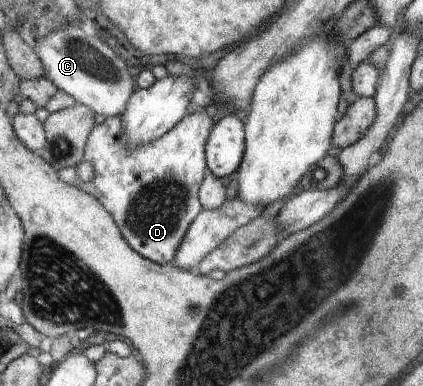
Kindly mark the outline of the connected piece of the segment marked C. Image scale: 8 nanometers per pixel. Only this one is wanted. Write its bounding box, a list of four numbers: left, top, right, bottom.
[34,23,133,116]

